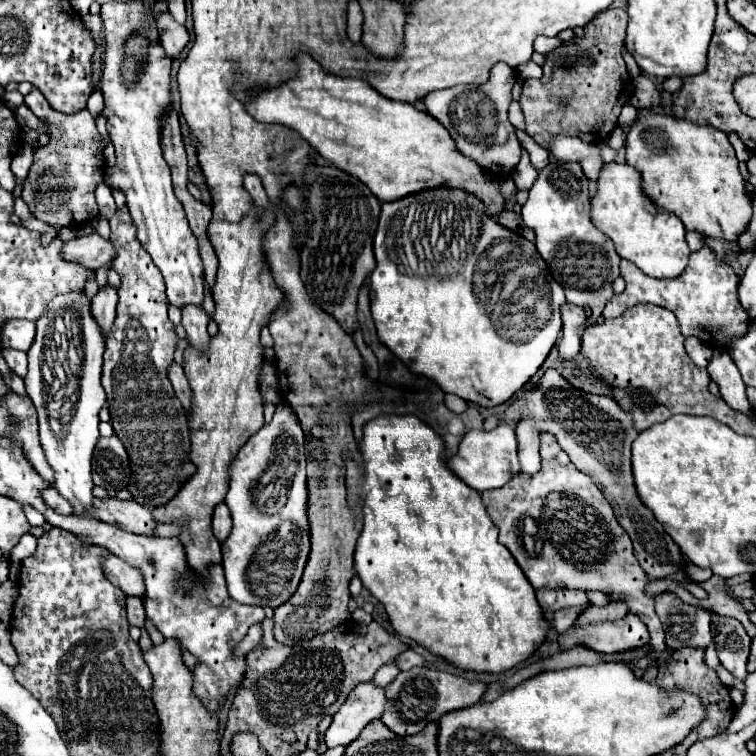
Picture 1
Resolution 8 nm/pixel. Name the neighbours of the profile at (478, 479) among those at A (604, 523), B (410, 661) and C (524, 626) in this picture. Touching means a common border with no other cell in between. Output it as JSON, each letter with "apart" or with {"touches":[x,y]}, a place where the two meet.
{"A":{"touches":[503,485]},"B":"apart","C":{"touches":[461,479]}}

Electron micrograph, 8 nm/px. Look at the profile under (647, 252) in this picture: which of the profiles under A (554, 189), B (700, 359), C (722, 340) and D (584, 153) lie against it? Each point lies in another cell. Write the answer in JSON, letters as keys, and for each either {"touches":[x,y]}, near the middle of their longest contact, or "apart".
{"A":{"touches":[603,232]},"B":"apart","C":{"touches":[655,277]},"D":{"touches":[600,172]}}

